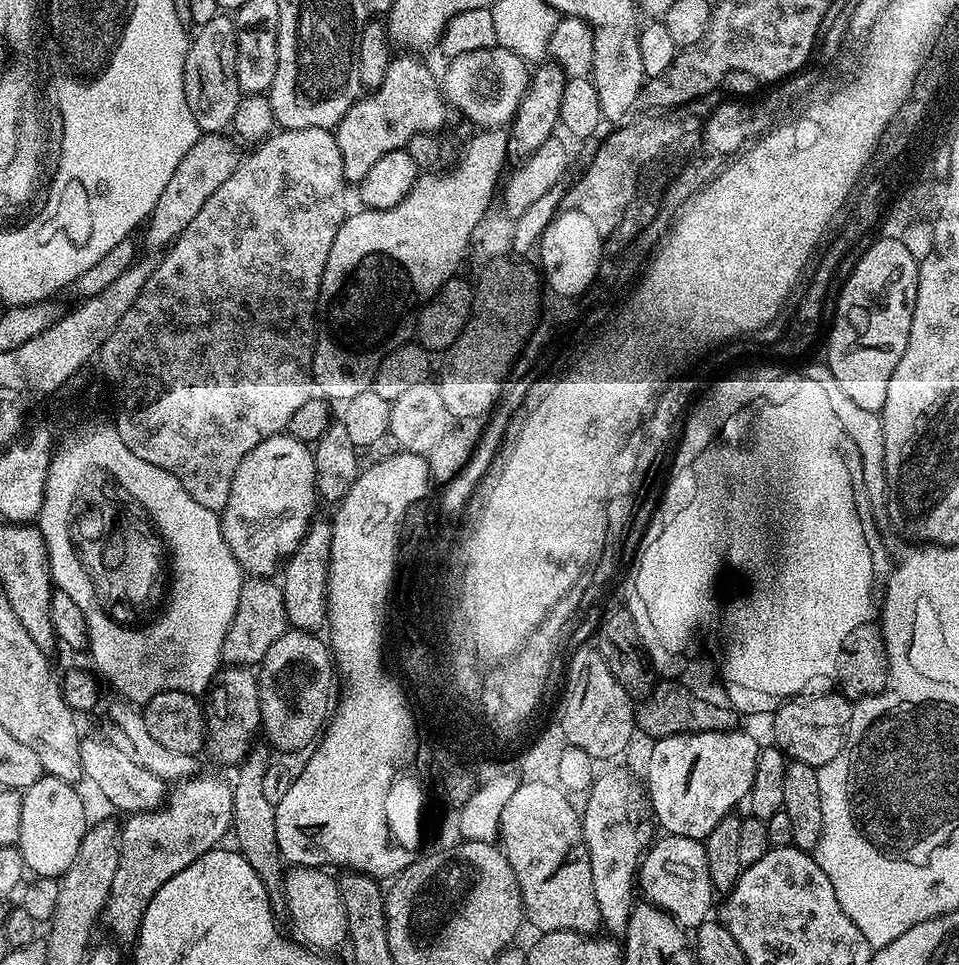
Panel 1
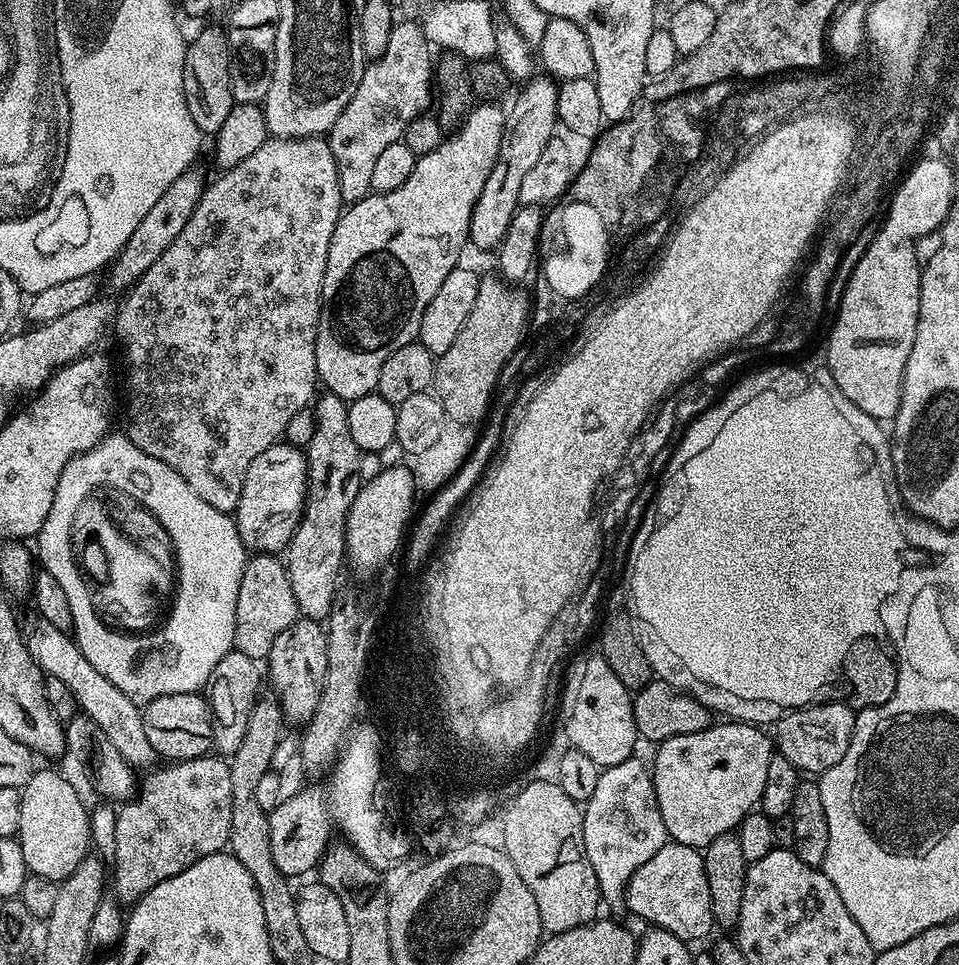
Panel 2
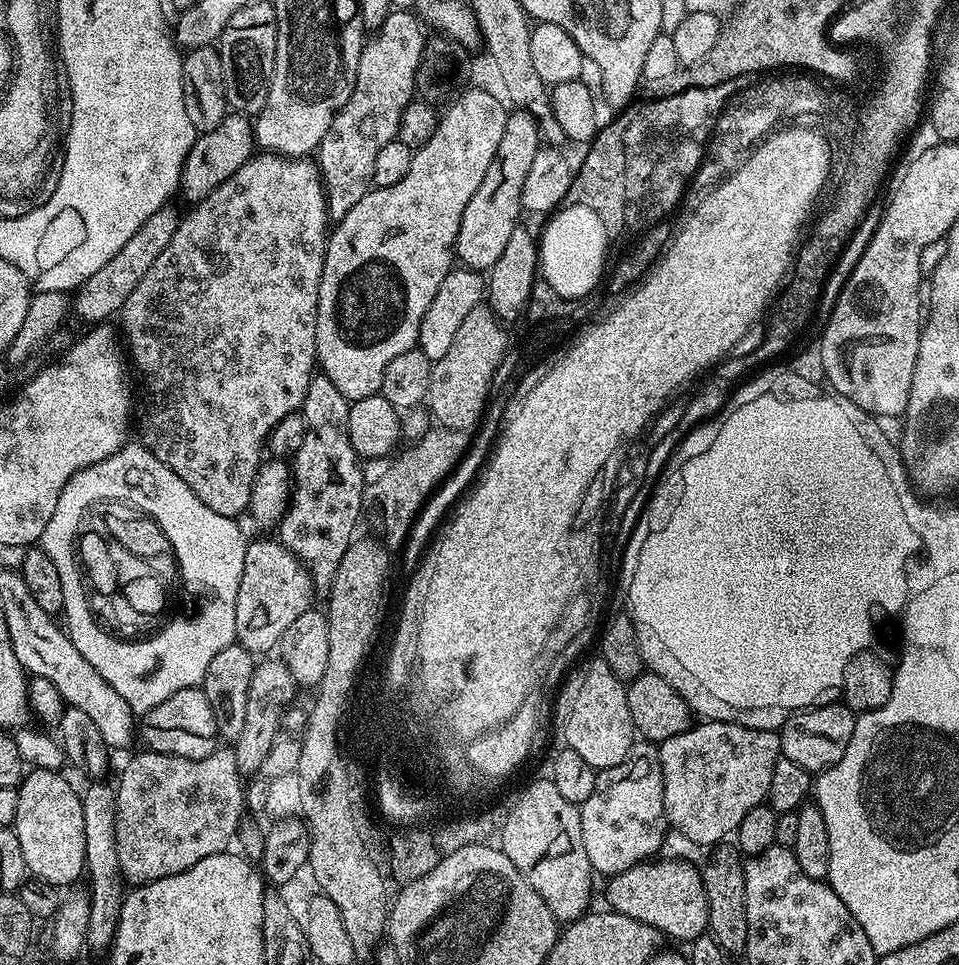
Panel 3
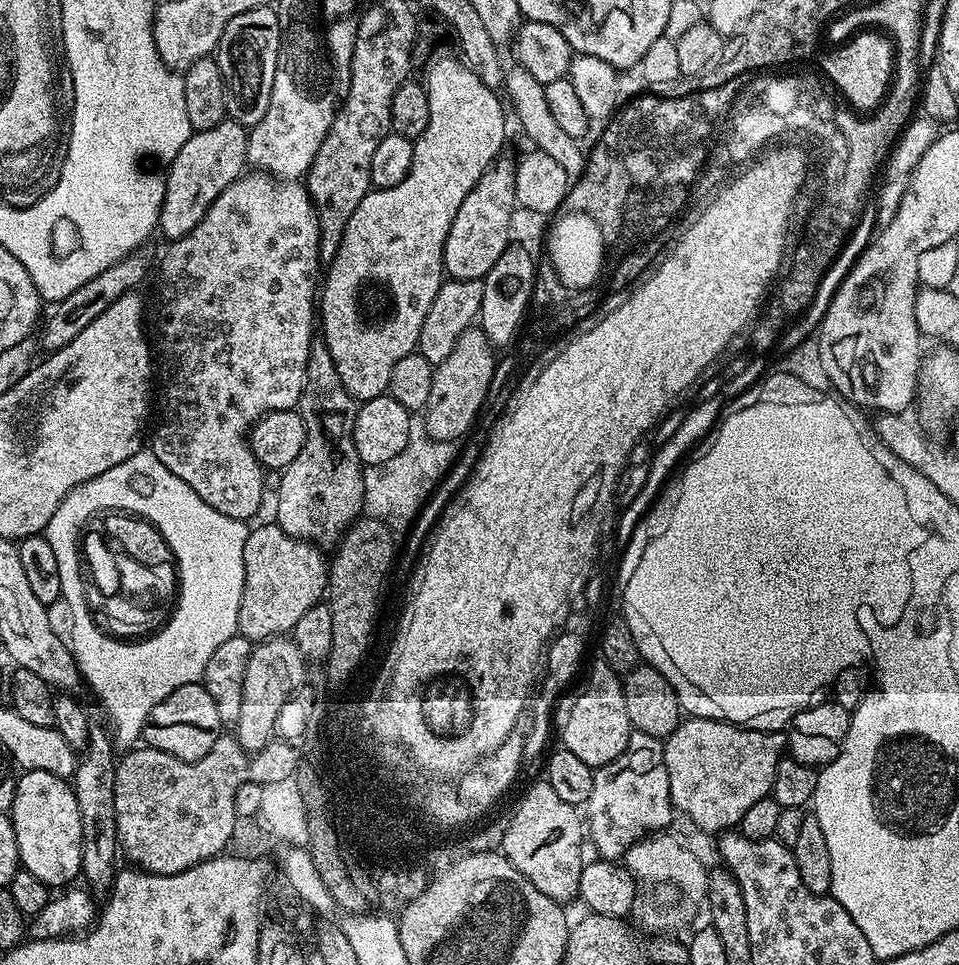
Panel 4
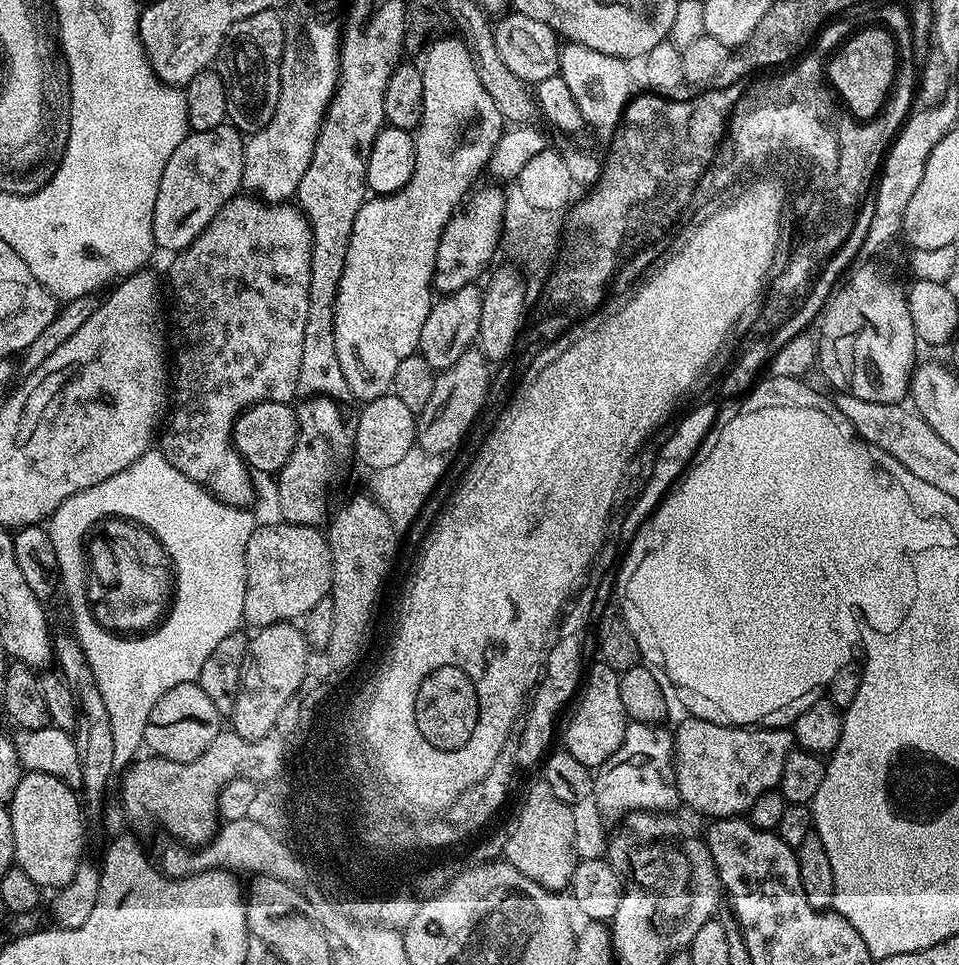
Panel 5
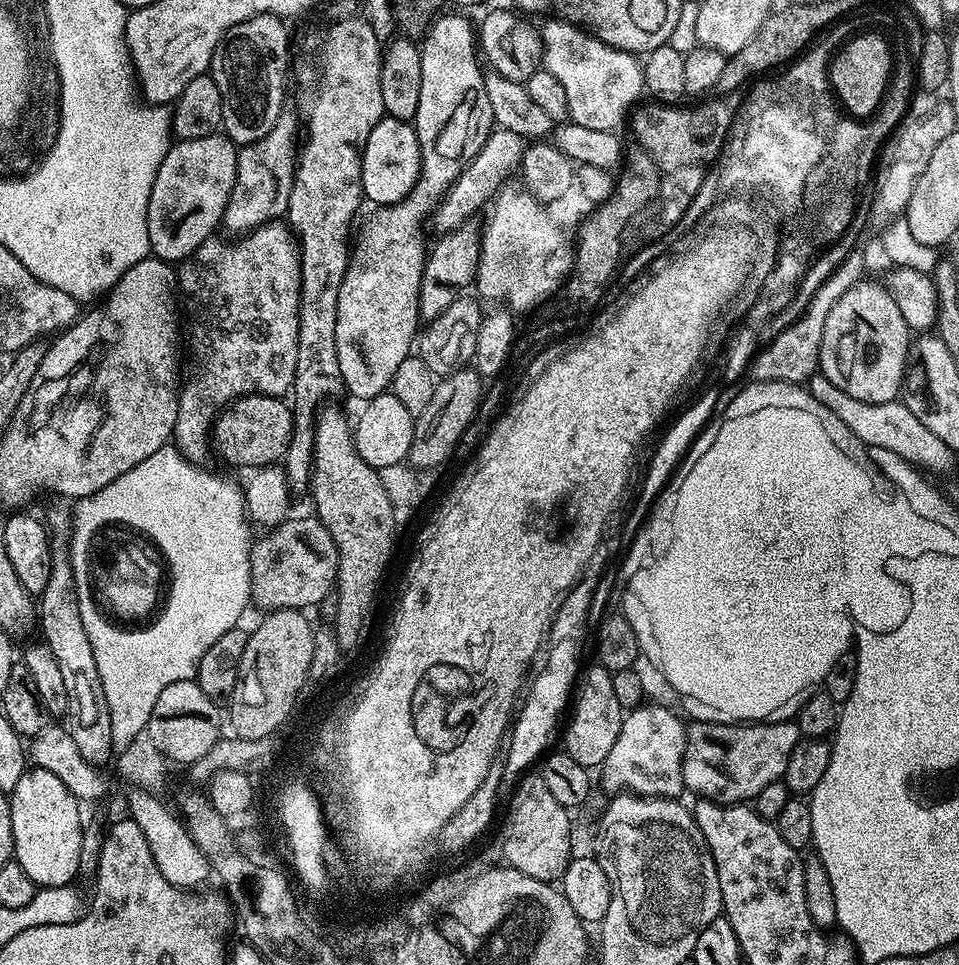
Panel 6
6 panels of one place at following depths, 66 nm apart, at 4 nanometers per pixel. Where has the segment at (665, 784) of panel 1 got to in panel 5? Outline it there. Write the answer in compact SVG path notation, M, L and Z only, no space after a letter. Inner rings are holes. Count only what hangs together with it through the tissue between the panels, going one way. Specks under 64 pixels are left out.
M687 718L674 728L674 759L676 762L676 788L686 805L700 812L709 812L709 817L738 816L747 813L762 794L773 791L782 778L782 766L794 747L794 736L784 728L768 726L729 726L715 720Z

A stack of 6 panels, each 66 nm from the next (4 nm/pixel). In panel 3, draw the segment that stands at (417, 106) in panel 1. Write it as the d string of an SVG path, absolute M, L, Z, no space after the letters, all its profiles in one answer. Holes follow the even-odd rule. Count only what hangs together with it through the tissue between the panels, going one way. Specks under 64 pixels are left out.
M393 10L388 17L365 39L364 49L358 58L358 74L354 90L332 120L326 138L322 138L314 160L324 183L324 197L328 219L335 222L346 218L350 209L373 187L374 158L378 150L396 139L402 110L417 95L416 71L423 58L426 41L421 21L412 10Z

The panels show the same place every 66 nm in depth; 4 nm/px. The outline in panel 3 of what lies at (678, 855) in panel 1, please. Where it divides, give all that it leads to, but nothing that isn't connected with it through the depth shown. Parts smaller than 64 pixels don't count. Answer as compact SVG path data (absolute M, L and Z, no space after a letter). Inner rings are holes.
M660 859L636 864L630 870L611 877L607 881L607 907L654 926L665 937L673 936L685 942L697 940L708 932L708 903L701 869L684 860Z

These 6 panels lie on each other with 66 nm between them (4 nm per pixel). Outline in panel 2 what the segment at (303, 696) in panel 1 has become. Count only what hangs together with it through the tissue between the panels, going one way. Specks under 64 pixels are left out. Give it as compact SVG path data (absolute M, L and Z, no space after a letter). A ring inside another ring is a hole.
M297 618L293 624L286 626L286 630L282 630L282 634L278 634L278 638L274 638L274 646L266 657L266 676L272 679L271 691L280 701L281 713L289 725L308 724L314 710L318 710L327 665L328 634L321 621Z

